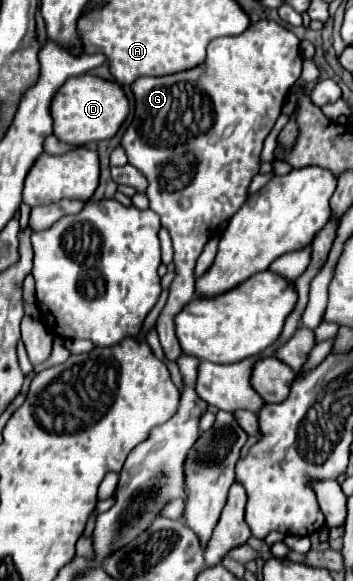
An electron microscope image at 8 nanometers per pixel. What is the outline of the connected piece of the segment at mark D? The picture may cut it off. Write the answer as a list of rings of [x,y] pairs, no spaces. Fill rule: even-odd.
[[[95,75],[67,79],[53,95],[49,113],[53,117],[53,135],[69,145],[85,145],[91,141],[111,139],[129,113],[129,101],[115,81],[105,81]]]

